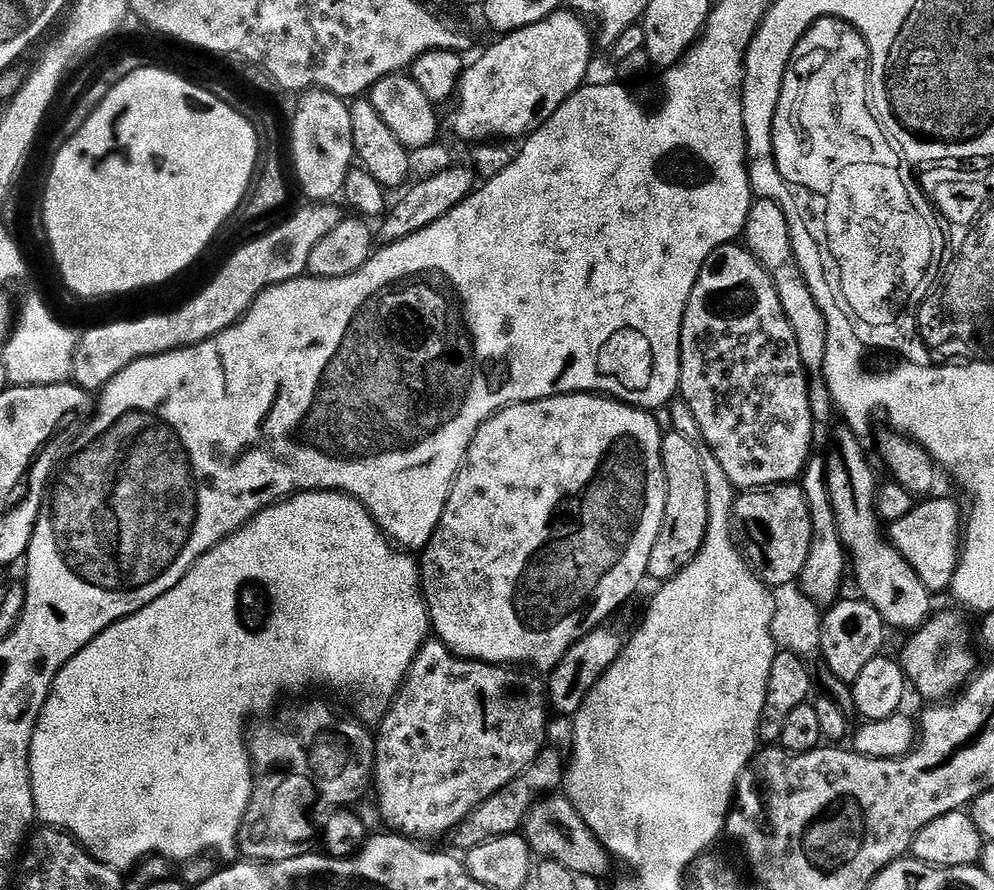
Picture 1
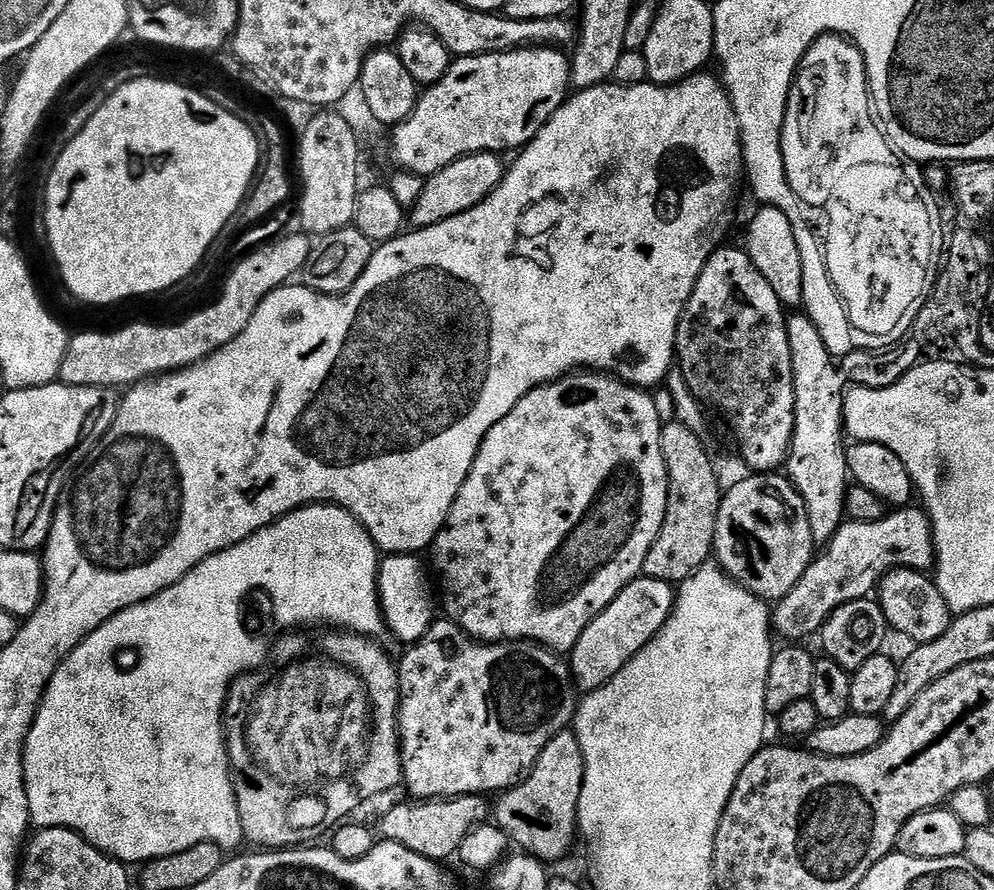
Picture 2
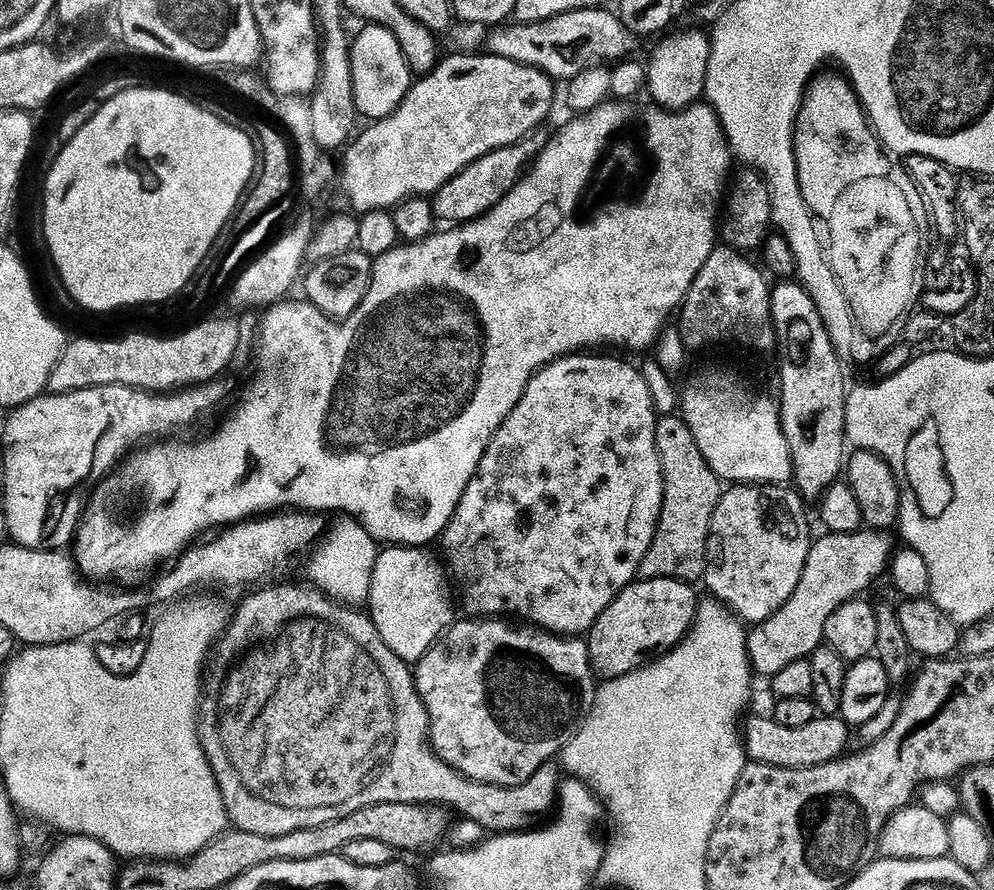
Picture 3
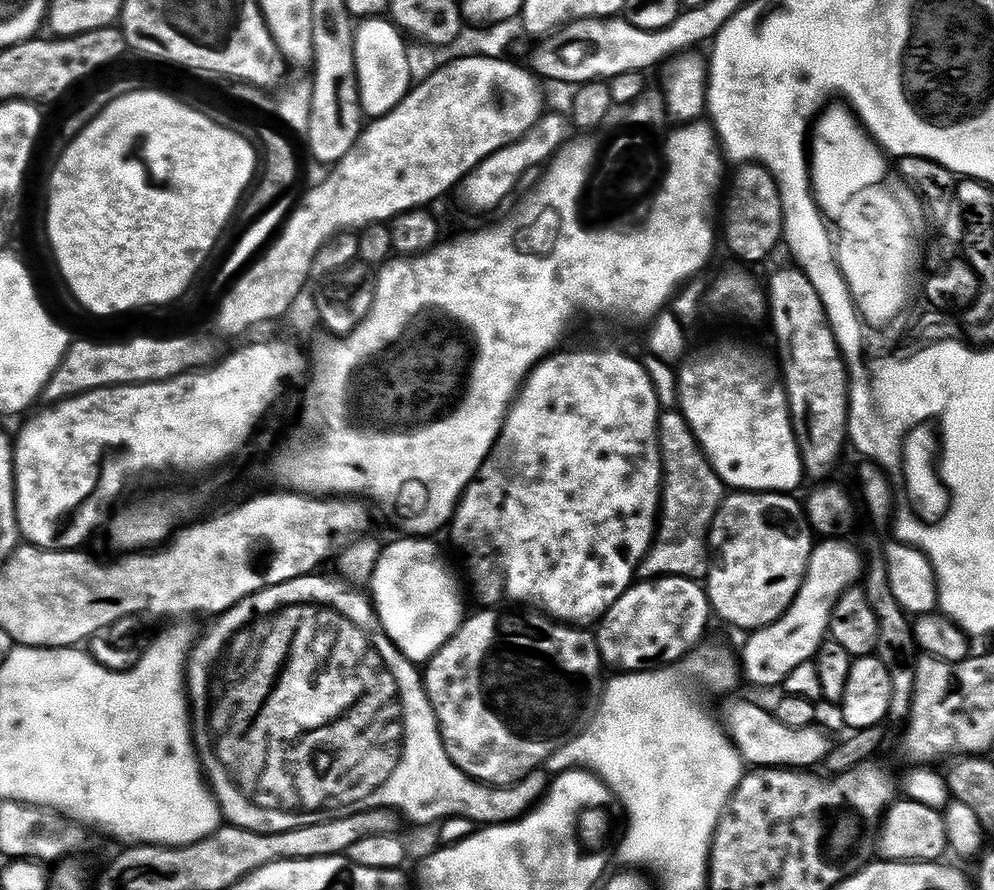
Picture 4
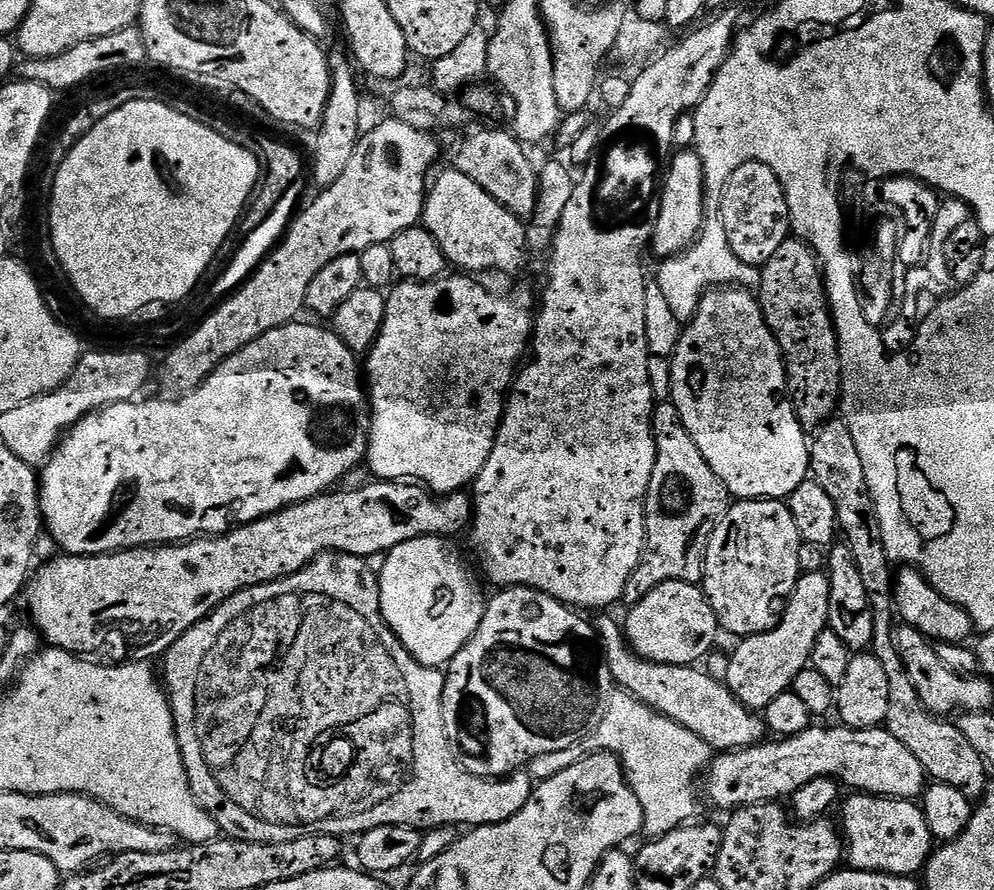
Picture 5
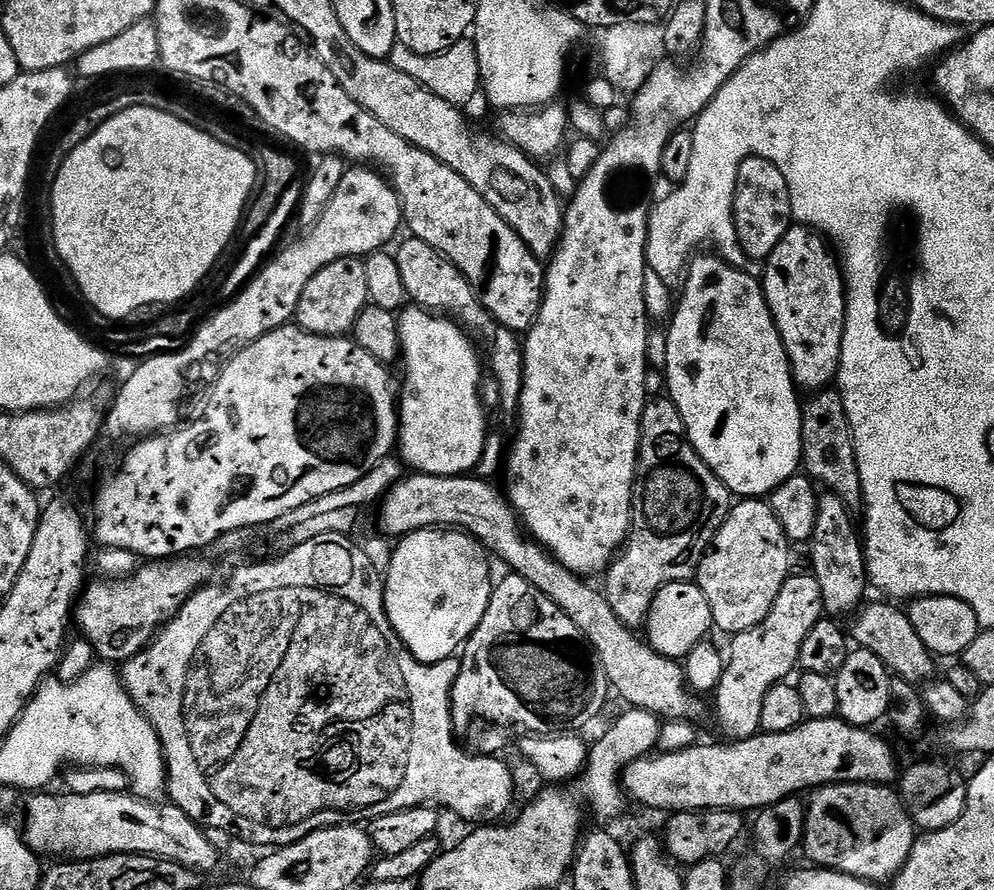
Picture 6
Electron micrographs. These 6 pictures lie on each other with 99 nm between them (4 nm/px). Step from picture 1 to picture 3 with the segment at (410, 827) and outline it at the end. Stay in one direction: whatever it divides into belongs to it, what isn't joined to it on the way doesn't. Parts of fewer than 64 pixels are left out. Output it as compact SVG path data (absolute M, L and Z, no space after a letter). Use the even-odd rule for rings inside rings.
M464 618L464 621L453 623L448 631L432 645L432 648L414 664L416 692L424 704L428 715L428 743L438 759L448 764L467 780L477 780L479 784L495 784L497 788L513 788L516 784L524 784L543 764L551 764L563 753L565 746L576 737L578 730L584 725L584 719L596 701L598 677L592 670L588 642L584 638L561 638L559 635L543 630L519 632L511 628L511 623L500 618Z

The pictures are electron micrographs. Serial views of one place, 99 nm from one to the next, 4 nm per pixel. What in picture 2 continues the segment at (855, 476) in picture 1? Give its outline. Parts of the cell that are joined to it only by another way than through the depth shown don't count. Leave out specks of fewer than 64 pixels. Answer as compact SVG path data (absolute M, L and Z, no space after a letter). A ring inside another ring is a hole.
M902 567L885 573L883 580L878 585L878 603L881 610L884 611L884 617L888 619L889 629L893 633L901 632L906 639L912 640L913 645L934 642L934 638L942 638L942 634L946 634L946 630L952 625L954 619L954 614L946 606L946 598L942 598L935 579L928 577L927 580L926 577L928 576L923 571Z

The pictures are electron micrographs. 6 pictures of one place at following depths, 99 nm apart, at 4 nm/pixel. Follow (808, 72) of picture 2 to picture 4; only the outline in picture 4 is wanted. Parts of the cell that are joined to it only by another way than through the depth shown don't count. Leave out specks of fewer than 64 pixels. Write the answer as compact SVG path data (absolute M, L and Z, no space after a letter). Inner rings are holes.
M825 108L810 132L810 171L812 192L823 216L838 216L846 200L858 192L874 190L874 184L883 176L883 153L878 146L864 140L846 109L831 111Z

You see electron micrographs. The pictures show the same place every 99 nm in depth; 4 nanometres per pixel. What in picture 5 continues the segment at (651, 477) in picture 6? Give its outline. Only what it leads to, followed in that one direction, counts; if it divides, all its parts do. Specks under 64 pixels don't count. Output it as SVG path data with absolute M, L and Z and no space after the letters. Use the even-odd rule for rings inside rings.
M657 403L653 407L652 437L656 443L656 457L654 474L650 474L650 486L644 499L644 553L634 574L630 574L630 582L626 582L622 600L628 606L636 604L646 593L667 580L703 581L704 547L708 544L708 535L712 533L712 523L724 515L724 509L730 503L728 487L716 477L714 470L710 470L706 458L702 458L702 450L698 450L694 438L690 438L675 404Z

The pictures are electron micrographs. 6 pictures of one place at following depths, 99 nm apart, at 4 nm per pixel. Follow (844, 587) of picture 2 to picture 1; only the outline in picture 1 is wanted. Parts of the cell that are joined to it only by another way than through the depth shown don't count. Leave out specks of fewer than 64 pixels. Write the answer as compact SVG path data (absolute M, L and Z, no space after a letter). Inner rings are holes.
M936 497L917 503L910 514L893 521L888 529L889 543L906 558L923 585L933 594L946 592L952 585L960 564L964 529L964 516L957 504L948 498Z

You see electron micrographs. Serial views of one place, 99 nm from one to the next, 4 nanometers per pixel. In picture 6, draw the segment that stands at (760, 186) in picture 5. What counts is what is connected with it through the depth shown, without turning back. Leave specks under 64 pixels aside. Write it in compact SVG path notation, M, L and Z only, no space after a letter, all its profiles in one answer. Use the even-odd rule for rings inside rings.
M751 156L736 175L734 222L740 245L749 259L762 262L792 226L792 199L778 168L768 159Z

